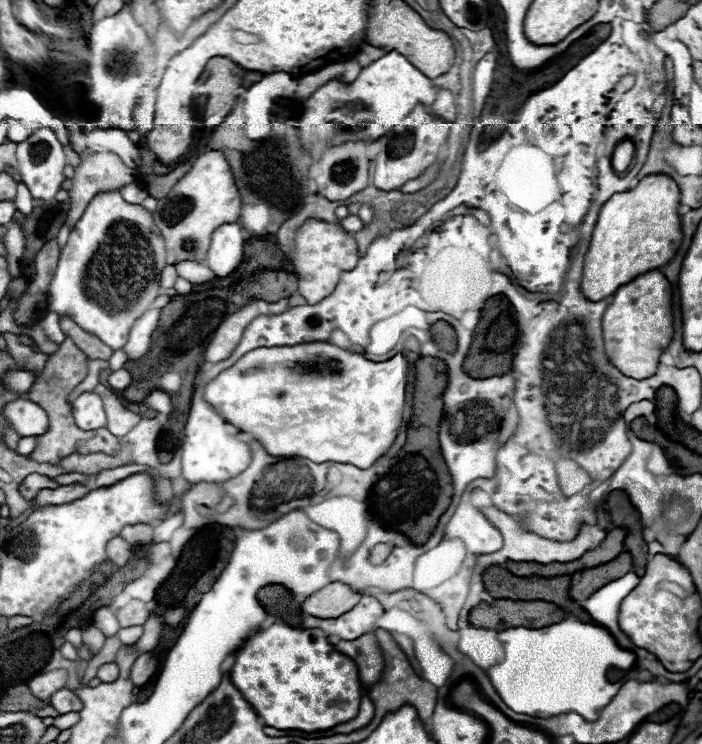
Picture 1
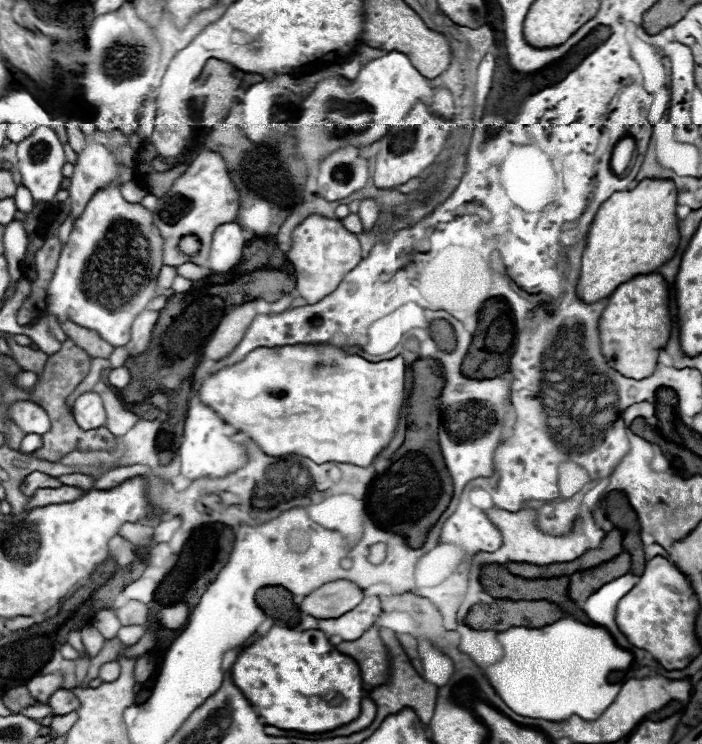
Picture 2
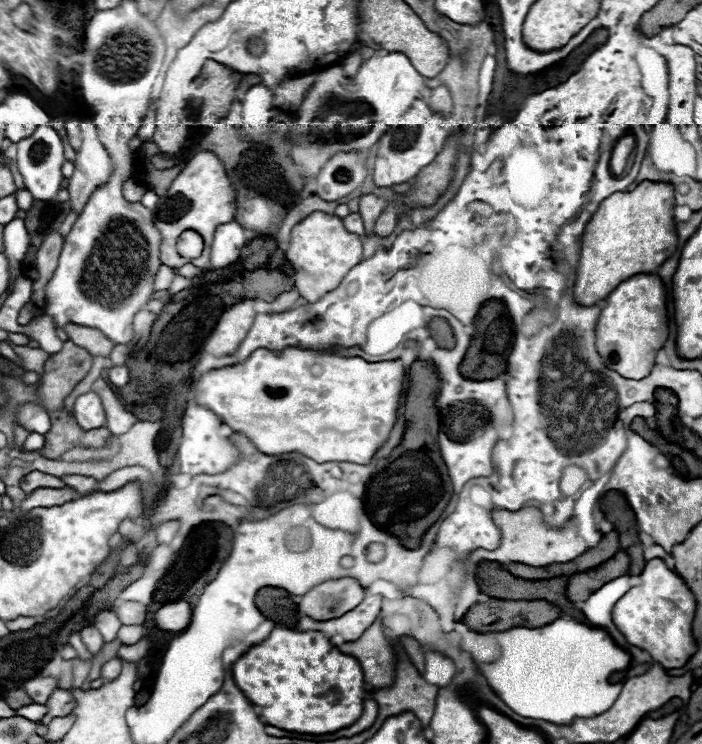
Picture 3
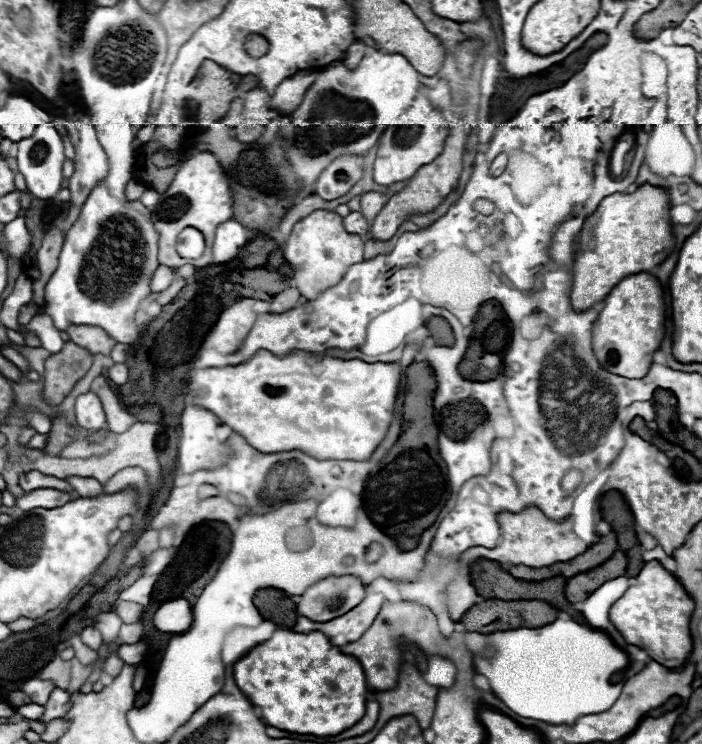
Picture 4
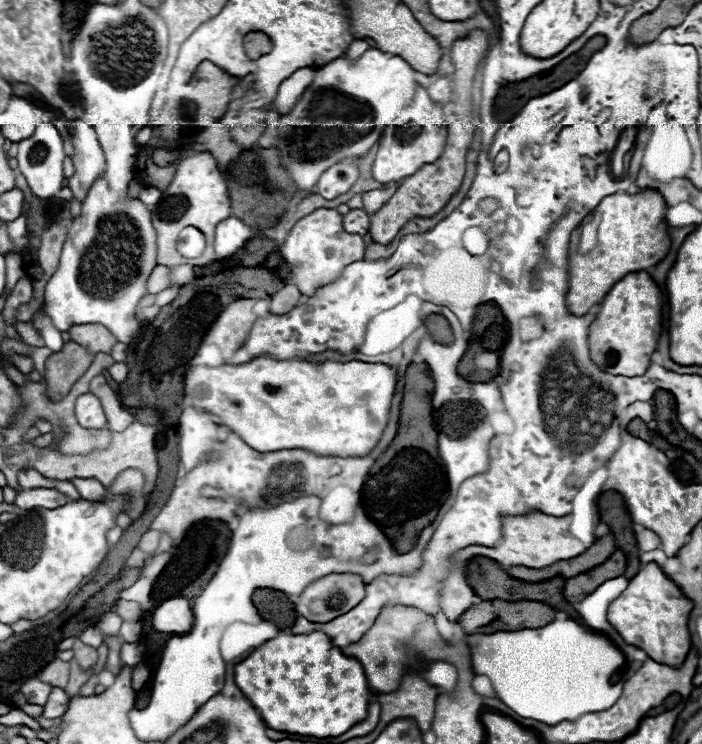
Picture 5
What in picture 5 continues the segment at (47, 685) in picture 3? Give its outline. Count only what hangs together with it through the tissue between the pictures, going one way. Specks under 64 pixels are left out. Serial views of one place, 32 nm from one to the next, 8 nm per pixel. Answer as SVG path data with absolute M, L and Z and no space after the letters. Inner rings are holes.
M32 678L32 680L28 680L28 682L22 684L20 692L26 696L26 702L28 704L44 706L46 700L48 700L48 696L50 696L50 692L52 692L52 686L46 684L46 682L40 682L36 678Z

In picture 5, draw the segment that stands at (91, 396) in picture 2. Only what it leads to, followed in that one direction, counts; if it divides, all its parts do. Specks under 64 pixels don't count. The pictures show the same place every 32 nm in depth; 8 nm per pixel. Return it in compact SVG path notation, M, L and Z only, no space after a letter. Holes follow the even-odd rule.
M82 394L76 400L74 414L80 426L84 428L106 428L106 416L102 412L102 404L94 394Z

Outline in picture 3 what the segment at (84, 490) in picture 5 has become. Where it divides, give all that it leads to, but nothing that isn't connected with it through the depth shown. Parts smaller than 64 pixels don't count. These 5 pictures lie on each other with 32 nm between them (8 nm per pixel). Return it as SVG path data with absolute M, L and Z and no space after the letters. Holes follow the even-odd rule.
M72 474L72 476L64 476L62 478L70 488L74 488L80 496L86 496L86 494L92 494L92 492L100 492L98 488L98 482L90 476L78 476L78 474Z

